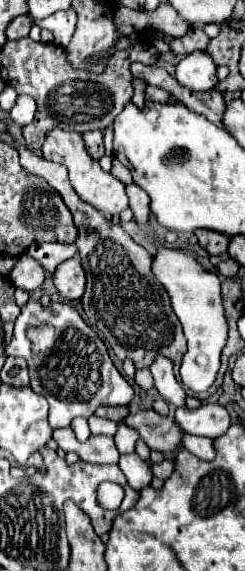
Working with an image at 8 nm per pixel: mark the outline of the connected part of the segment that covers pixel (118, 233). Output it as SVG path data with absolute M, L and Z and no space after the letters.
M20 146L20 164L26 172L44 178L64 200L64 204L68 206L68 210L74 216L76 228L78 228L78 238L76 238L76 246L78 246L78 256L82 260L82 268L86 272L86 294L82 296L82 308L86 314L86 322L100 334L100 338L106 342L108 346L114 350L114 354L124 362L124 360L132 360L136 368L148 368L156 356L166 356L174 362L174 368L180 366L182 356L186 352L186 338L182 332L182 326L178 322L178 318L174 316L174 310L170 306L170 298L168 292L164 290L162 284L158 284L158 280L152 274L152 254L148 250L144 250L142 246L138 246L124 230L120 224L114 224L112 220L108 220L104 214L100 214L96 208L92 208L90 204L86 204L84 200L80 200L80 196L74 192L74 188L70 186L68 180L68 170L56 162L48 162L40 156L36 156L32 150Z

